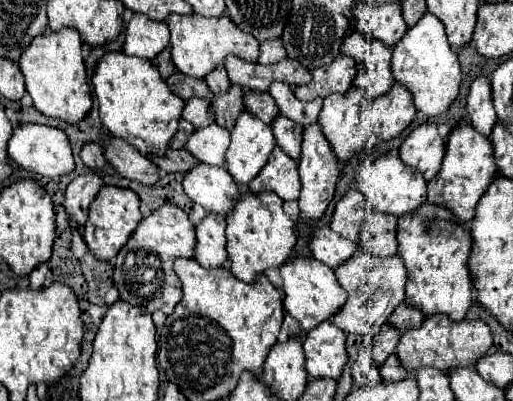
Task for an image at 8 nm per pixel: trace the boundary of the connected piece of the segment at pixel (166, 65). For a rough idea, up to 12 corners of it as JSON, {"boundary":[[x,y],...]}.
{"boundary":[[165,47],[157,57],[157,69],[163,79],[167,79],[175,65]]}

